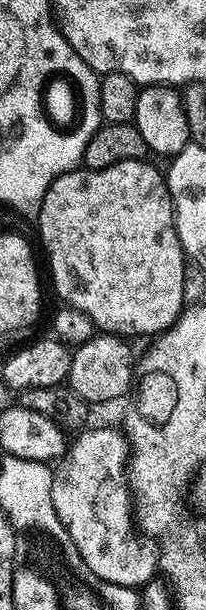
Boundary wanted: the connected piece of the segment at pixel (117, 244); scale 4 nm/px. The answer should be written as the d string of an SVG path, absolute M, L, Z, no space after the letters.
M145 159L125 160L116 162L107 168L82 166L73 172L65 172L52 182L52 186L48 186L48 190L44 194L42 209L39 210L36 217L38 232L42 235L42 244L46 247L47 258L50 259L50 276L54 279L54 288L58 291L59 298L71 308L84 310L84 314L88 314L88 318L92 318L95 329L123 338L131 338L130 336L157 337L166 329L171 328L184 311L184 266L188 257L182 250L182 243L174 225L174 207L164 172L156 168L153 163L146 163Z

